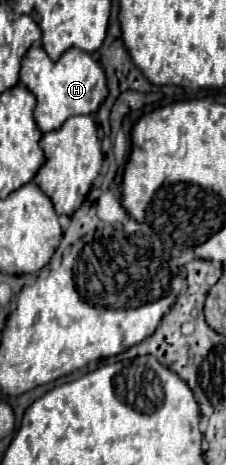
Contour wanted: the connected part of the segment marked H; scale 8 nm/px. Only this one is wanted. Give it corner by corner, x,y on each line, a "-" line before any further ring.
33,44
21,62
21,74
19,82
27,86
33,96
37,98
35,108
35,122
41,132
59,130
61,124
75,114
95,114
99,104
107,96
107,84
105,84
105,72
101,64
87,52
79,48
69,48
57,62
53,62
47,52

